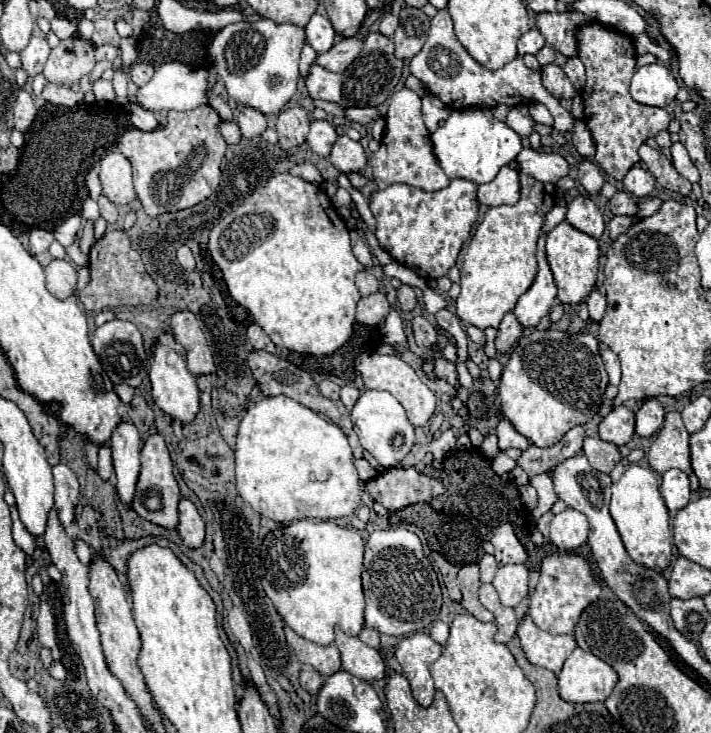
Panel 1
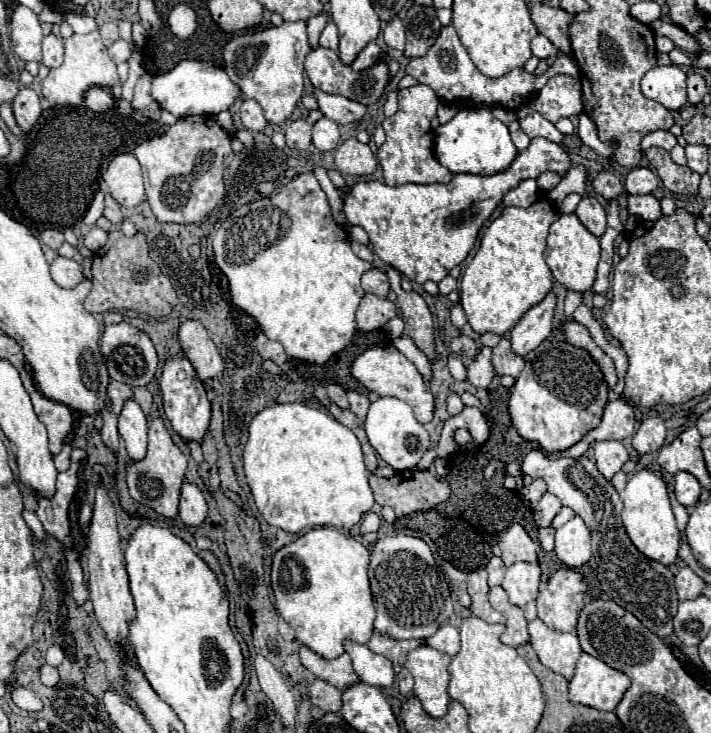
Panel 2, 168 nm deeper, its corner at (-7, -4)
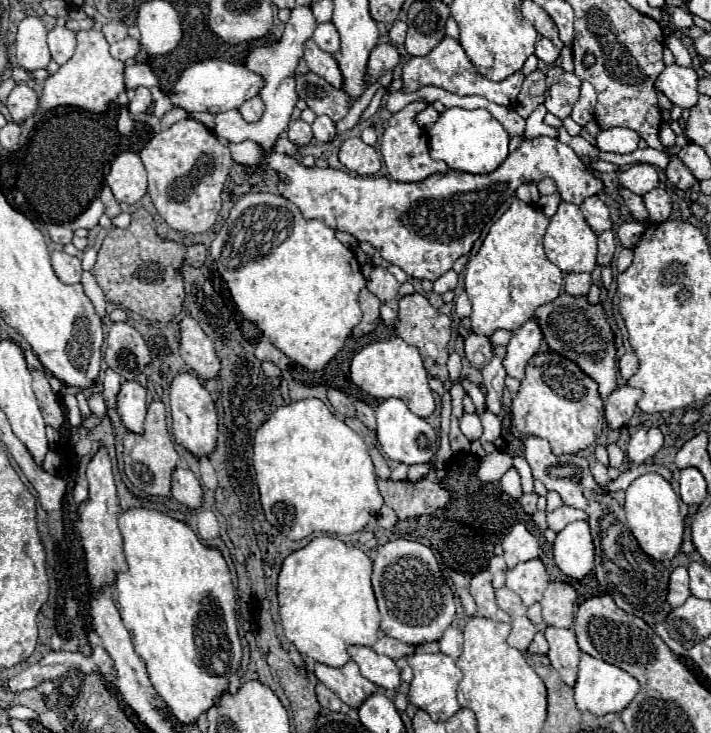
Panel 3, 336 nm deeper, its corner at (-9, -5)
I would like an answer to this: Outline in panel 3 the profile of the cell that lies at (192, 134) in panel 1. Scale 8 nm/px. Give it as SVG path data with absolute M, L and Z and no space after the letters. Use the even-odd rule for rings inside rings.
M184 118L180 122L174 122L168 130L158 132L142 150L140 158L146 166L148 172L148 194L158 210L158 214L178 232L192 232L192 234L202 234L210 230L218 218L220 206L222 206L222 188L228 178L228 172L234 164L228 146L220 144L216 136L200 122L192 118Z

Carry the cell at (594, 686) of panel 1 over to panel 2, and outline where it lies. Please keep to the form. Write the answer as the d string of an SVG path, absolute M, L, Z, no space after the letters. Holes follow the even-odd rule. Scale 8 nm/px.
M582 653L570 681L570 701L600 711L614 711L628 687L628 675L612 669L602 659Z

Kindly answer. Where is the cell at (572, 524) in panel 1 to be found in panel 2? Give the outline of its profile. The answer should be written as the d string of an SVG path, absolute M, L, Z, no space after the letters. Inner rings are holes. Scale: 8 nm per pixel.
M576 515L566 525L556 529L556 555L568 567L580 567L590 557L590 531Z

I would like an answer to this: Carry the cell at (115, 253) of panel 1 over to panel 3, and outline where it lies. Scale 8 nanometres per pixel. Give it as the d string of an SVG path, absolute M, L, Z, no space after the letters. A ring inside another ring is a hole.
M138 208L132 212L132 224L128 228L112 228L100 250L94 268L90 270L104 290L106 300L146 318L152 322L170 322L180 314L184 302L184 280L180 268L184 264L202 266L206 260L204 244L178 244L164 240L156 234L152 216Z

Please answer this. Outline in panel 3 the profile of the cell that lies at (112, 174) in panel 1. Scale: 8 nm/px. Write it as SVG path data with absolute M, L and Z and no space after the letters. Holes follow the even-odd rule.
M122 152L106 176L106 184L112 188L118 202L136 204L146 194L146 168L138 154Z

